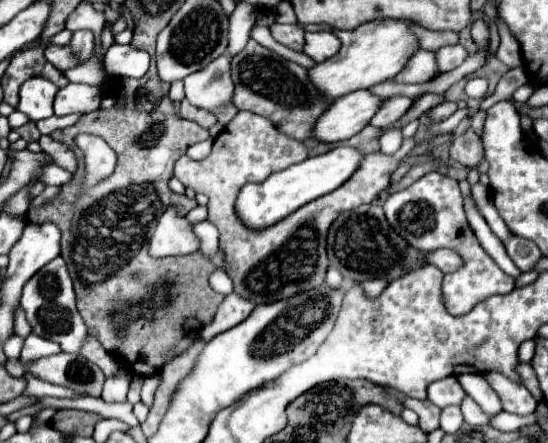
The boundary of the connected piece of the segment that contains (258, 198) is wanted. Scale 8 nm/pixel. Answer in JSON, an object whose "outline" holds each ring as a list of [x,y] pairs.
{"outline":[[[337,146],[327,154],[307,158],[285,170],[273,172],[265,182],[245,184],[235,200],[235,214],[239,216],[243,226],[247,226],[249,230],[269,228],[269,226],[281,222],[283,218],[287,218],[289,214],[293,214],[297,208],[305,206],[307,202],[317,200],[317,198],[333,192],[335,188],[339,188],[357,170],[361,158],[363,156],[355,148]]]}

